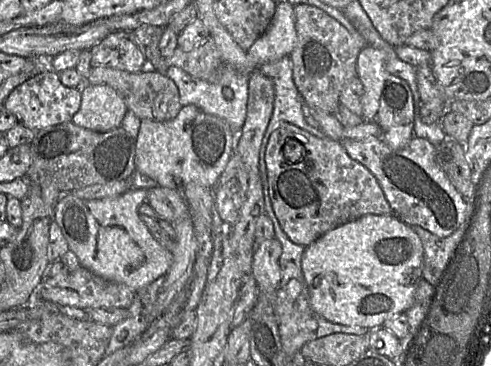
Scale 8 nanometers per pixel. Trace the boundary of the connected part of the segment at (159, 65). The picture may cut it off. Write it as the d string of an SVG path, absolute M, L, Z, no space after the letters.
M143 25L133 31L141 50L143 51L148 65L157 71L165 73L172 65L169 58L161 55L159 43L165 31L165 27Z

